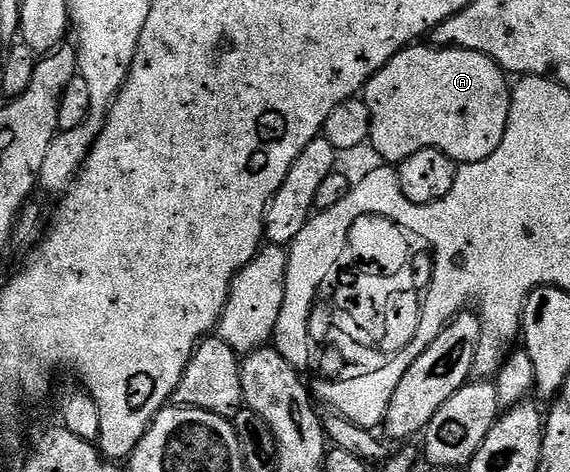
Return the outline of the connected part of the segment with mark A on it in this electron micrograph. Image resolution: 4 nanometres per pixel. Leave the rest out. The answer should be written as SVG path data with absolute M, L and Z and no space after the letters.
M410 46L395 54L395 58L391 58L383 70L379 70L365 83L363 99L371 114L368 143L373 144L374 150L389 166L396 166L411 158L411 154L428 148L447 154L458 165L479 162L495 154L495 150L499 150L499 142L503 142L511 106L511 84L505 81L505 69L475 50L417 47L421 46Z

